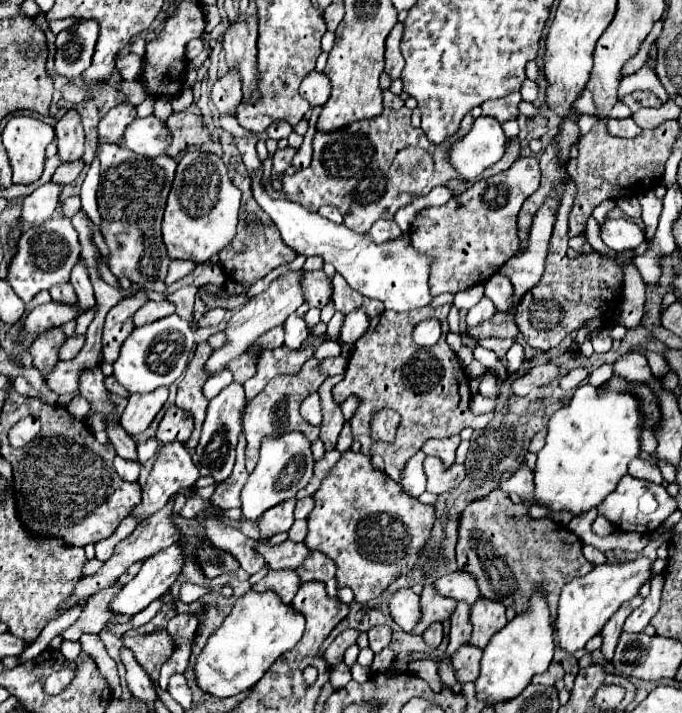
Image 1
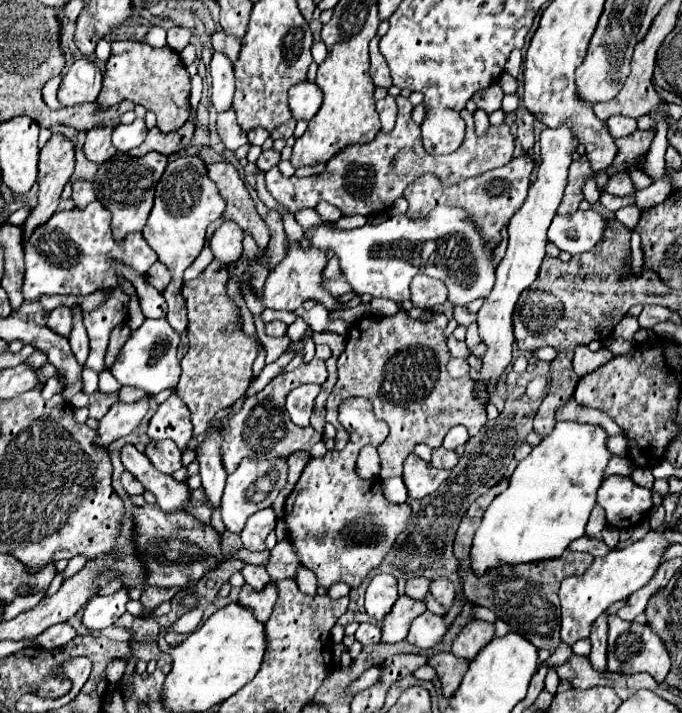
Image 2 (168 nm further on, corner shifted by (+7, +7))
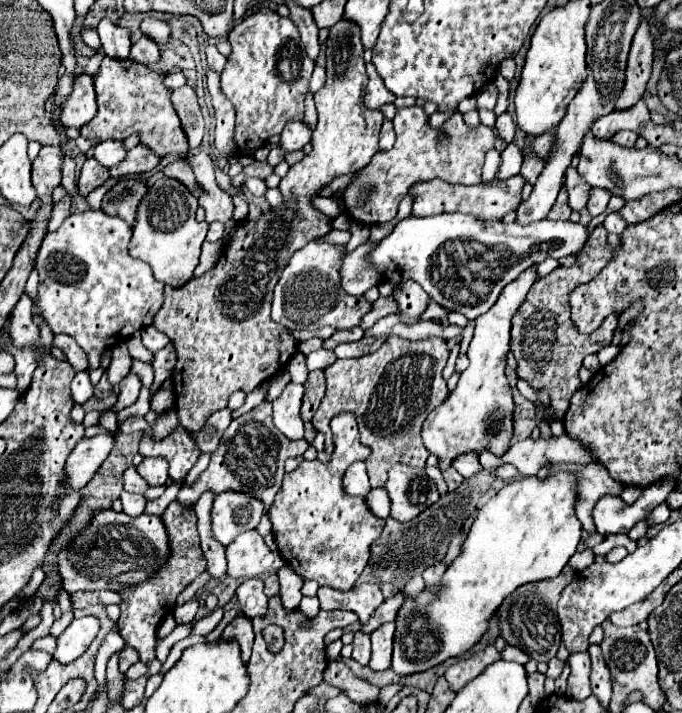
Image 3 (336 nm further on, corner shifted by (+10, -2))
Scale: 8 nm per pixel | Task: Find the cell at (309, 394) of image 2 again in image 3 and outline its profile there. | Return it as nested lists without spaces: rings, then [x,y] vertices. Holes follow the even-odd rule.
[[[289,382],[283,388],[281,396],[273,402],[273,424],[289,440],[303,438],[303,420],[299,416],[301,396],[303,396],[303,386]]]

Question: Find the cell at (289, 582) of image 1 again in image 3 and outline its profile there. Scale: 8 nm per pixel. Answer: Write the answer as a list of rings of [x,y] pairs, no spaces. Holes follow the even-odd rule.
[[[235,618],[235,620],[225,628],[225,632],[221,634],[219,640],[221,640],[221,642],[227,642],[227,640],[239,642],[239,646],[241,646],[241,660],[243,660],[243,664],[247,664],[247,662],[249,662],[249,656],[251,656],[251,646],[253,646],[251,620],[247,620],[247,618]]]

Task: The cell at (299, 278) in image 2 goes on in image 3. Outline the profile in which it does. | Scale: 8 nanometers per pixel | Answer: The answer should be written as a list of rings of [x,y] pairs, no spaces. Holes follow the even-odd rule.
[[[313,240],[305,248],[297,250],[283,270],[281,280],[275,286],[271,318],[291,330],[315,330],[333,326],[337,330],[351,330],[361,324],[361,318],[373,308],[365,296],[349,296],[341,288],[341,264],[345,258],[345,246]]]

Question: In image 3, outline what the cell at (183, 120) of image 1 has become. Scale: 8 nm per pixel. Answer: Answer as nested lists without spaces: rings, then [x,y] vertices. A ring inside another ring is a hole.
[[[135,146],[133,150],[127,152],[125,160],[119,162],[117,166],[109,168],[109,174],[115,176],[123,176],[123,174],[141,174],[141,172],[149,172],[159,164],[159,158],[153,156],[153,152],[149,152],[149,148],[145,146]]]

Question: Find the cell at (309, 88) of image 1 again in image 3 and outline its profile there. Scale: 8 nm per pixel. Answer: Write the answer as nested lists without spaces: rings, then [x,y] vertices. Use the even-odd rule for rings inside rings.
[[[293,122],[285,126],[285,132],[281,132],[279,146],[285,154],[303,150],[303,146],[311,140],[311,130],[305,126],[305,122]]]

